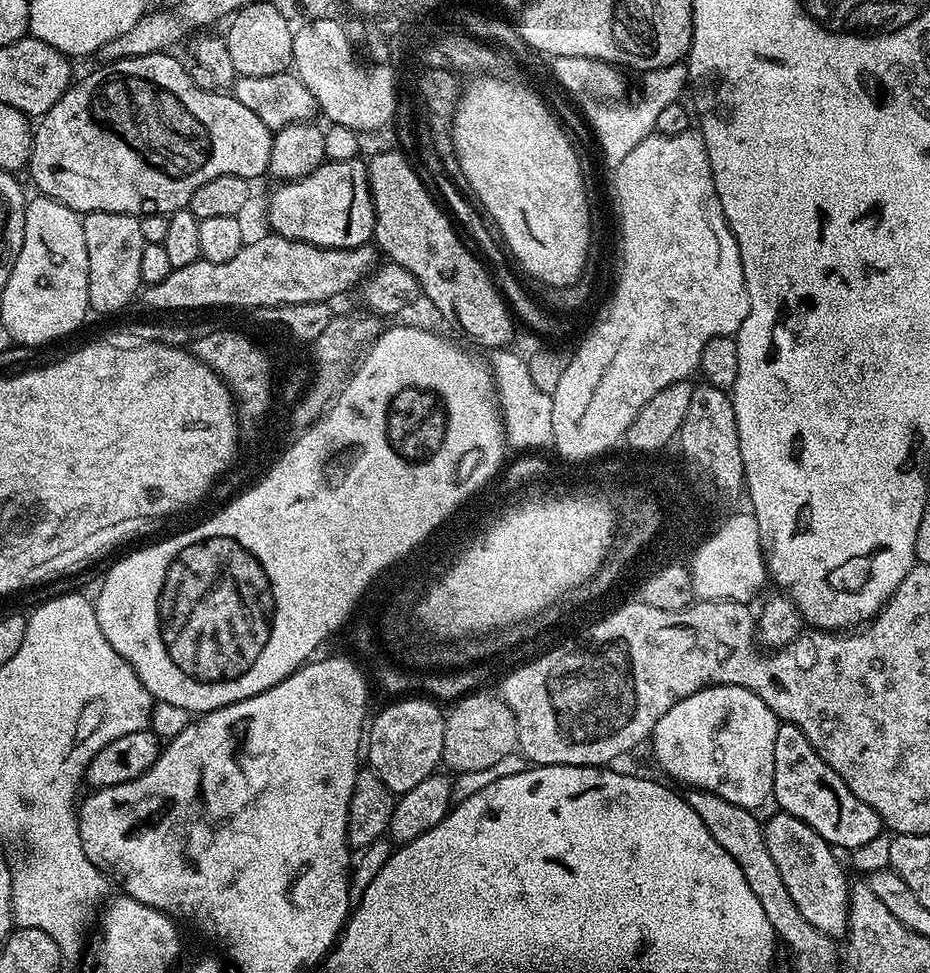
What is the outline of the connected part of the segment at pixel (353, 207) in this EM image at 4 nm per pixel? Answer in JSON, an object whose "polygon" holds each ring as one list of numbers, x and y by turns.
{"polygon":[[363,159,350,161,328,160,309,176,275,185,268,200,268,224,277,236,301,240,319,248,357,248,369,243,376,231,376,215,372,205,372,191,368,188,368,166]]}

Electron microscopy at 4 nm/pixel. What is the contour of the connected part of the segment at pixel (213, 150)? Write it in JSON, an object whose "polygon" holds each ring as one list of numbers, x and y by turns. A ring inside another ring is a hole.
{"polygon":[[167,51,146,54,145,56,128,56,123,60,105,63,104,68,92,72,89,76,77,79,68,85,68,89,46,110,46,114,35,121,32,133,32,149,30,158,26,165,26,172,32,175,36,183,37,193,49,196,57,200,59,204,65,204,75,212,113,212,114,214,130,214,131,216,159,216,171,214,179,208,187,208,194,190,211,182,213,178,222,178,222,174,234,174,246,178,250,182,255,181,255,176,264,176,270,162,270,146,272,145,273,131,266,127,258,114,246,110,242,102,236,100,235,95,224,90,213,90,211,88,199,88,192,81,189,69,176,56,168,56]]}

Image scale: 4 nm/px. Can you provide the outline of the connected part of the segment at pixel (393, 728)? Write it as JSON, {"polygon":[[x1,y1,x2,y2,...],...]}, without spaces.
{"polygon":[[404,698,393,699,393,704,386,705,376,717,373,715,366,732,367,767,375,772,376,777,393,794,414,790,418,782,433,775,439,769,436,767,441,767,444,759,446,716,443,711,440,713,441,705,428,698,425,698,426,700,400,699]]}

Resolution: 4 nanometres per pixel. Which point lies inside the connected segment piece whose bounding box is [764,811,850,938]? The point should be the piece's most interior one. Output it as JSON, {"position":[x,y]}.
{"position":[812,876]}

